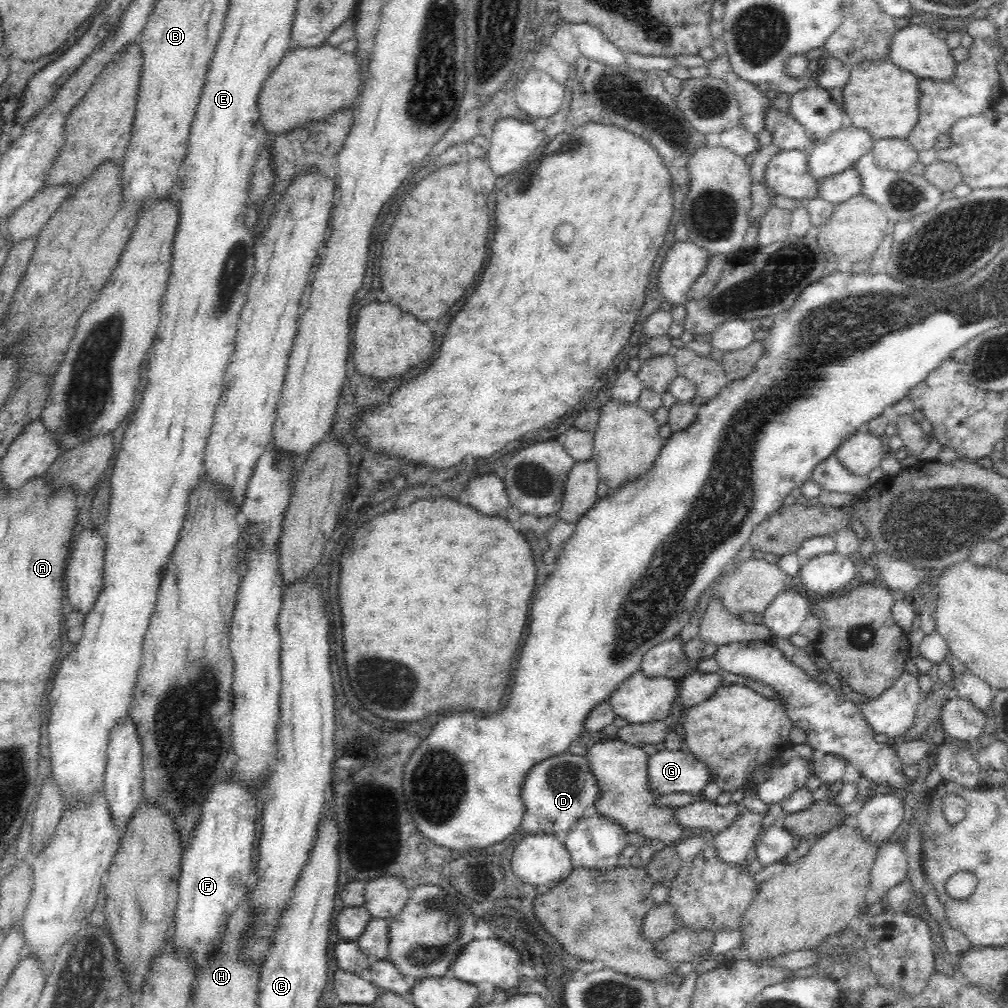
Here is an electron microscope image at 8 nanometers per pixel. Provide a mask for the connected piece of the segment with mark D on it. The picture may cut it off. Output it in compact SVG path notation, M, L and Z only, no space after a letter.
M569 752L538 762L528 772L522 789L526 812L537 817L540 832L552 833L562 838L566 837L580 818L594 812L594 805L601 794L600 785L588 759L584 755Z

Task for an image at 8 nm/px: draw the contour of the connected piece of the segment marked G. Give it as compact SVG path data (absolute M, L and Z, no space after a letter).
M664 749L648 758L650 789L667 797L672 792L686 792L701 798L702 790L713 782L708 765L692 752Z

